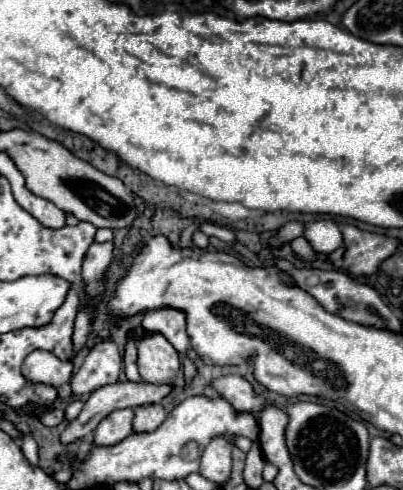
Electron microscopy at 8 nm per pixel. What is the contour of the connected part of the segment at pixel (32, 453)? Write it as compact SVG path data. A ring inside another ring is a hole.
M20 435L20 437L18 437L18 443L20 443L20 449L22 449L24 457L26 457L32 465L36 465L36 463L38 463L38 445L36 445L34 437L32 437L32 435Z

